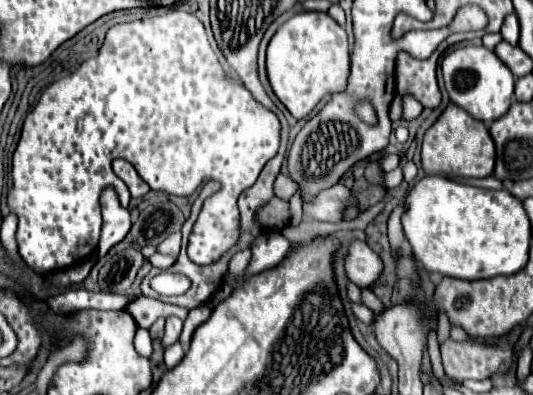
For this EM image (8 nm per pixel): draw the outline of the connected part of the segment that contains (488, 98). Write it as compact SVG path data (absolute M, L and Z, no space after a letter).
M465 45L457 47L443 57L441 63L445 89L455 105L469 111L473 119L483 121L485 125L503 117L509 111L513 101L513 85L515 77L509 69L499 61L499 57L483 45Z

